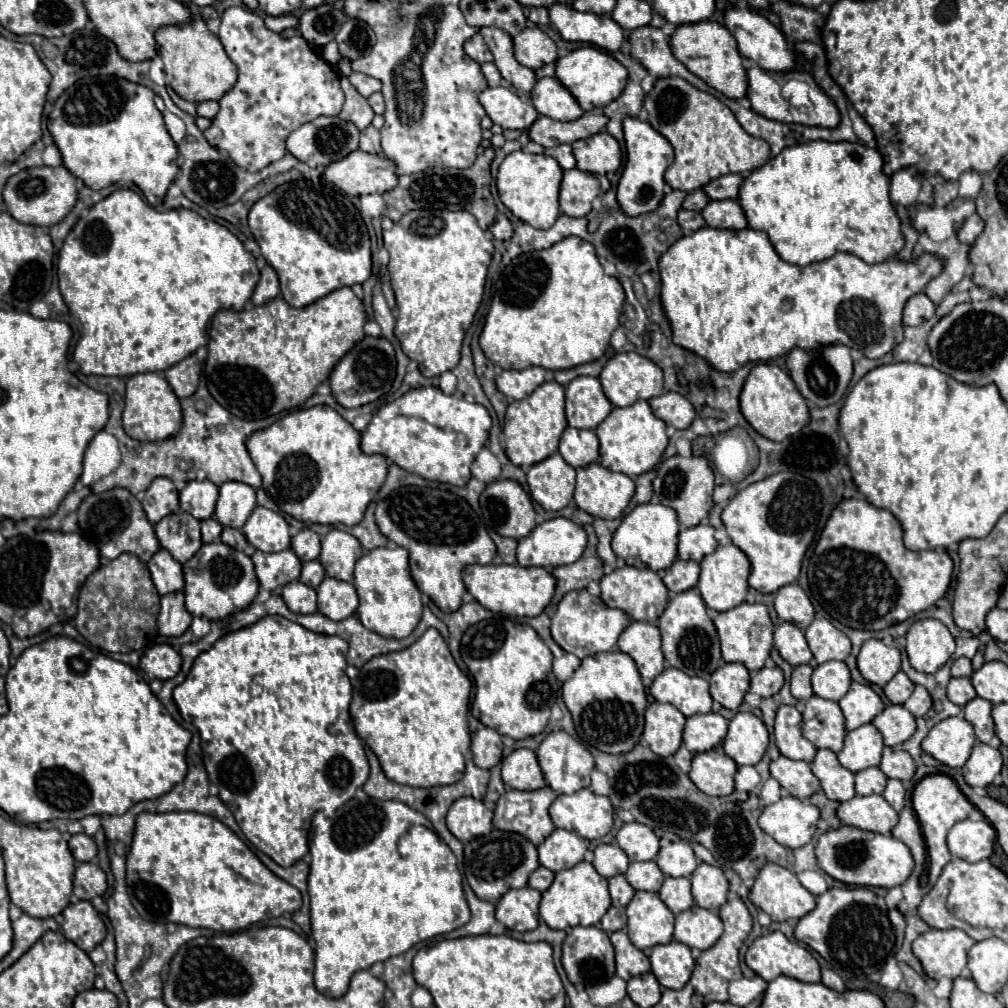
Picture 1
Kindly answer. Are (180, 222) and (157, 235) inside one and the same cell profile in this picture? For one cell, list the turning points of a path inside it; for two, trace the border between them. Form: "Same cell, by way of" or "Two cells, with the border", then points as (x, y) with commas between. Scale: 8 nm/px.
Same cell, by way of (160, 218)

